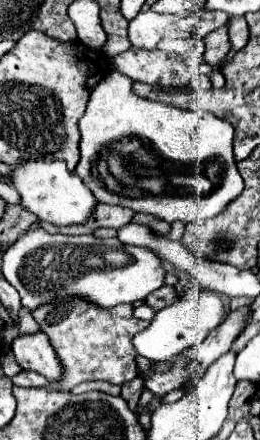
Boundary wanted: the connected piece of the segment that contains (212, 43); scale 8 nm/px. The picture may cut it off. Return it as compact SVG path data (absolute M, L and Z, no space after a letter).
M227 25L209 33L205 37L205 45L207 45L207 53L205 53L205 59L209 65L213 67L219 67L227 53L229 53L229 39L227 39Z

